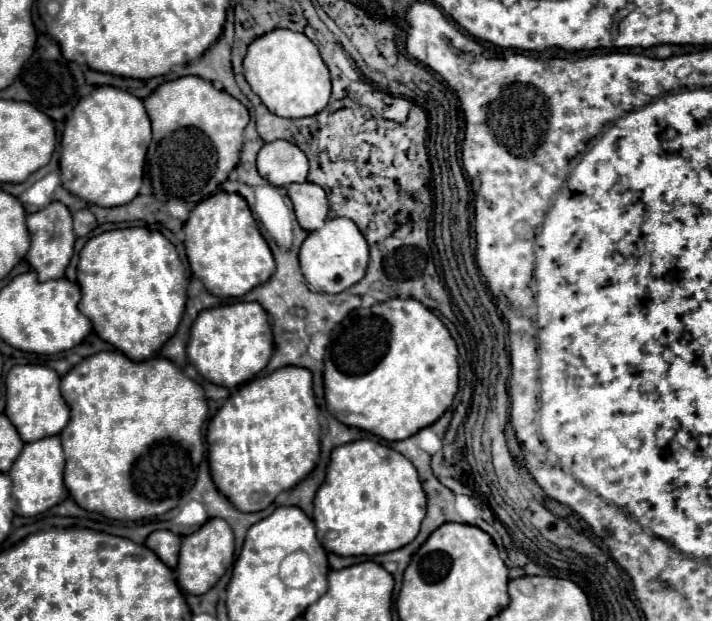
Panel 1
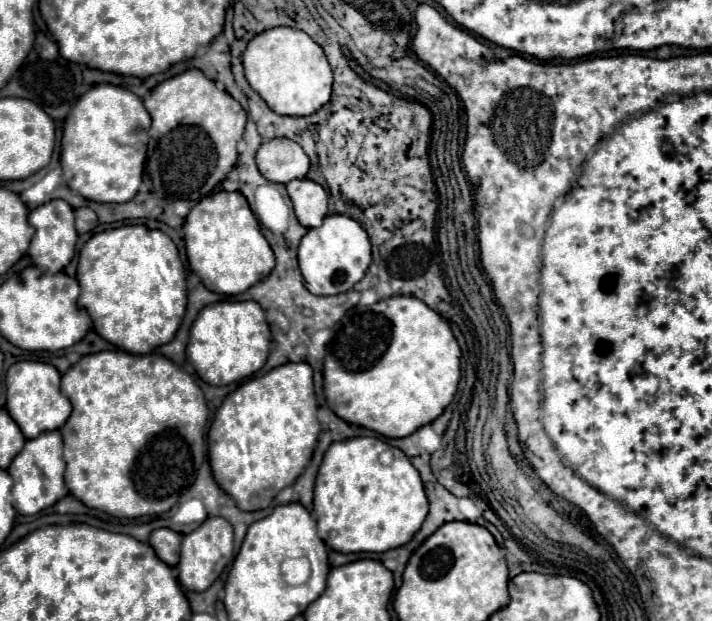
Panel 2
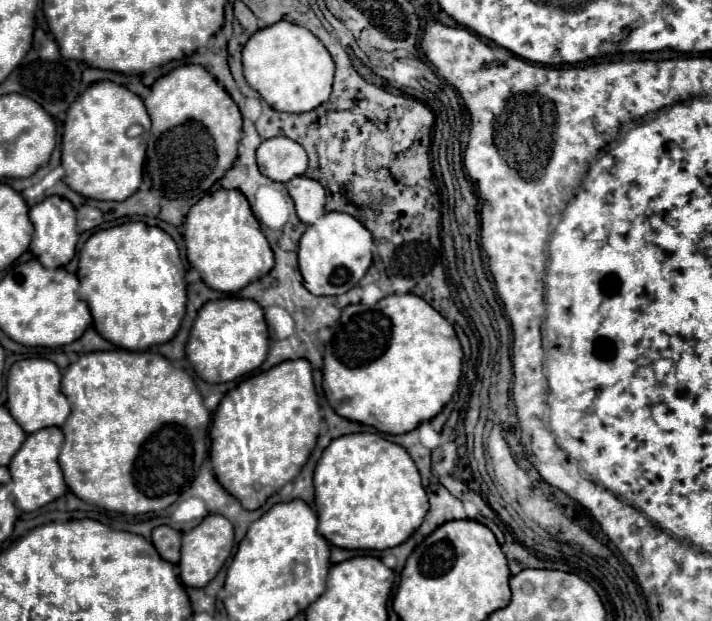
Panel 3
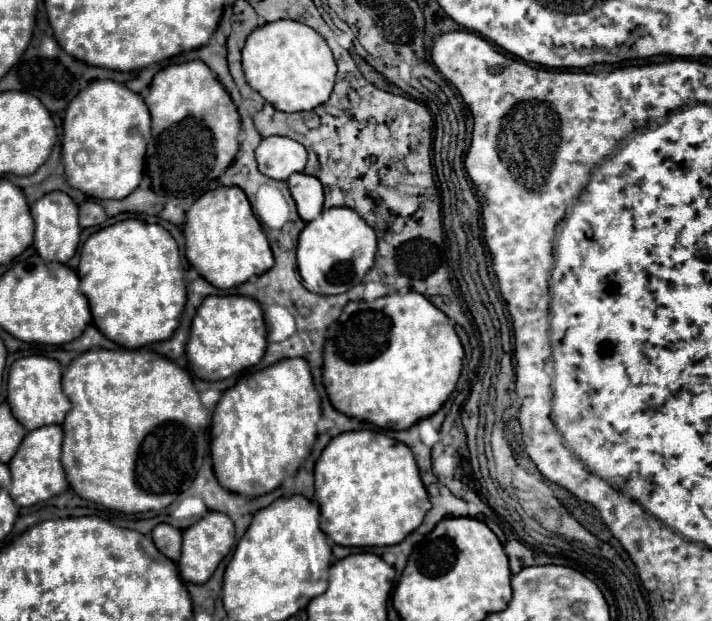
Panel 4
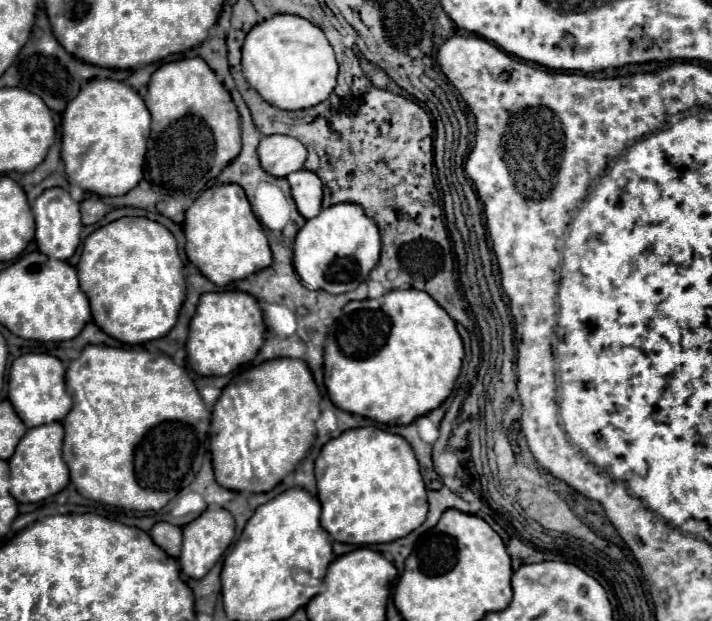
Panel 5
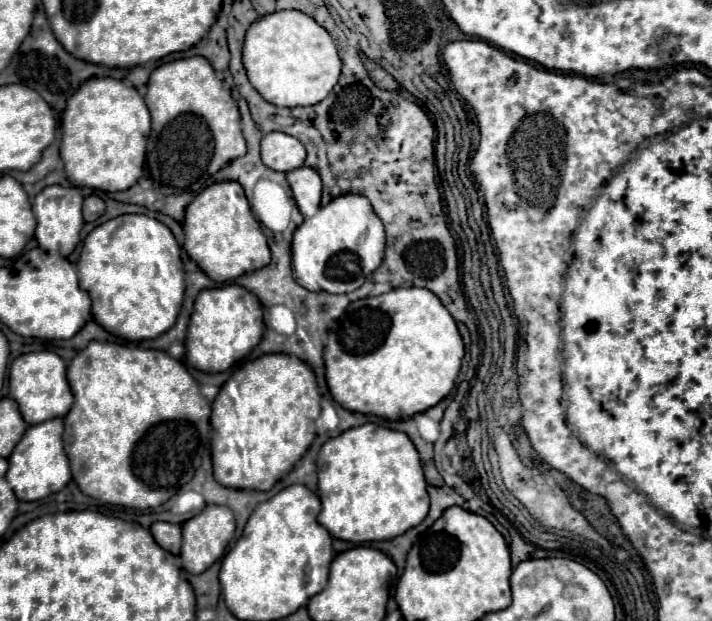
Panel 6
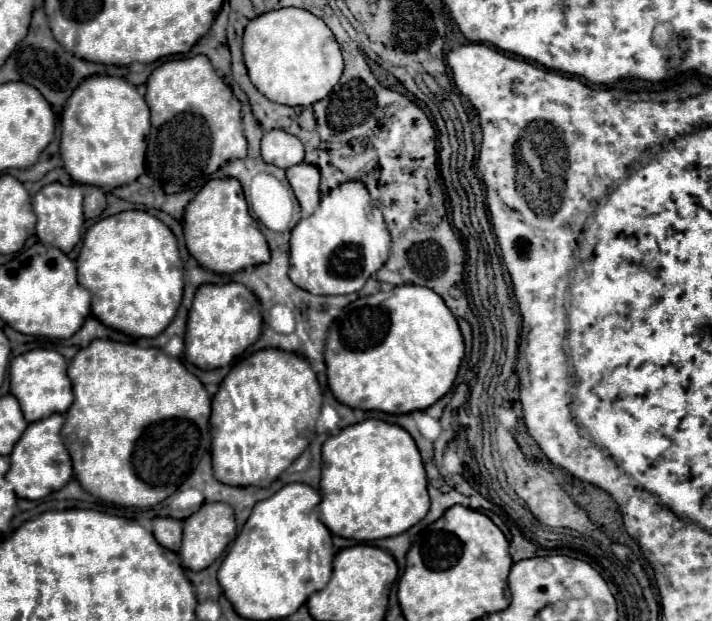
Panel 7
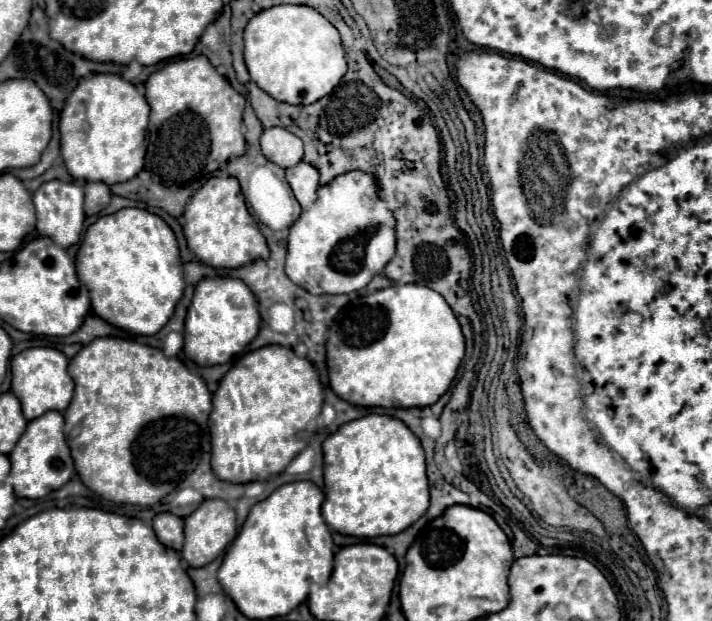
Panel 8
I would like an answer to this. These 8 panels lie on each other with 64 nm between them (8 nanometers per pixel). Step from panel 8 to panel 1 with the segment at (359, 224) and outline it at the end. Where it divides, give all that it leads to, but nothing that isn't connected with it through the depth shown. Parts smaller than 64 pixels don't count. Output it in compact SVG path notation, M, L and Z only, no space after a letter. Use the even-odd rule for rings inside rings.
M348 218L326 220L326 224L310 232L300 248L300 266L302 274L308 280L310 290L340 294L364 278L368 266L368 244L356 224Z

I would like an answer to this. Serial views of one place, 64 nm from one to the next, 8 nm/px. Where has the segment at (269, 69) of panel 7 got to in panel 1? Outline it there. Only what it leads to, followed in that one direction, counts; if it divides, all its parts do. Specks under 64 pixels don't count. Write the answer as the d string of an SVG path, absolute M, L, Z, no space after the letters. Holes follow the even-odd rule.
M272 30L248 46L244 76L264 106L282 118L306 118L322 112L330 100L330 74L318 48L300 32Z

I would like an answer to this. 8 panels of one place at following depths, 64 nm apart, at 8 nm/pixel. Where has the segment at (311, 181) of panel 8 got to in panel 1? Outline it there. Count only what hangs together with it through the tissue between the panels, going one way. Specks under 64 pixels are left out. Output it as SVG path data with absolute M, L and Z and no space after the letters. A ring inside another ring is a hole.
M304 182L304 184L290 184L288 196L292 200L298 224L306 232L320 230L328 216L328 200L324 190L318 184Z

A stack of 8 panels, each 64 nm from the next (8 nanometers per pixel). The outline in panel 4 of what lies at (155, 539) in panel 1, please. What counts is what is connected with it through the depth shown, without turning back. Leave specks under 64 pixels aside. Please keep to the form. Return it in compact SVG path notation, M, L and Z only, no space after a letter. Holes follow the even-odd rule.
M158 524L152 530L152 540L156 542L156 548L166 558L172 558L172 562L178 562L178 558L180 558L180 546L182 546L182 532L180 530L176 530L170 524Z

